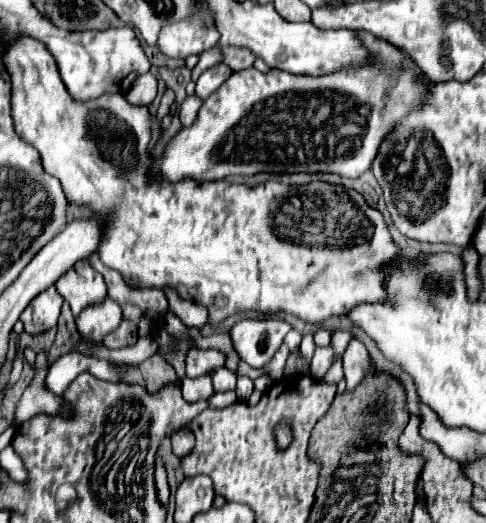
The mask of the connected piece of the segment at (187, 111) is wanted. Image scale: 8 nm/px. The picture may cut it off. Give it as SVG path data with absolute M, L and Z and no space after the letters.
M190 96L188 100L184 100L182 102L182 106L180 106L180 120L182 120L182 124L184 126L190 126L192 122L194 122L194 118L196 118L196 110L200 108L200 98L196 98L196 96Z

